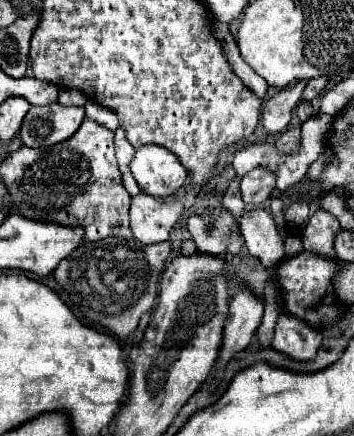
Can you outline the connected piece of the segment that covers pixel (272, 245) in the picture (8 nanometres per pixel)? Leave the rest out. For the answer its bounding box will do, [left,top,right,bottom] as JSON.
[240,210,284,266]

